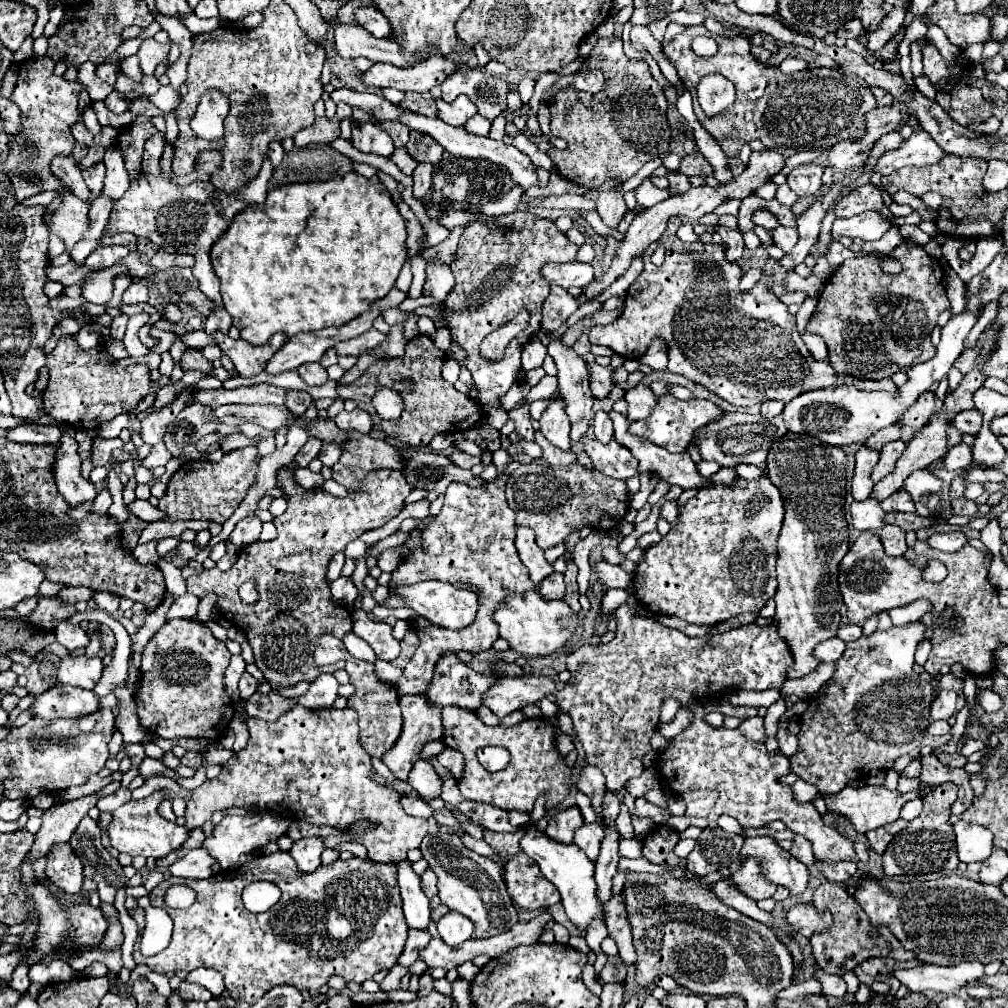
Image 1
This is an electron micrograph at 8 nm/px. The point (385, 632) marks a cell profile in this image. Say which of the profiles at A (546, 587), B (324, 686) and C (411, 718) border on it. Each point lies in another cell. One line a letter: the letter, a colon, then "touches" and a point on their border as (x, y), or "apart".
A: apart
B: apart
C: apart

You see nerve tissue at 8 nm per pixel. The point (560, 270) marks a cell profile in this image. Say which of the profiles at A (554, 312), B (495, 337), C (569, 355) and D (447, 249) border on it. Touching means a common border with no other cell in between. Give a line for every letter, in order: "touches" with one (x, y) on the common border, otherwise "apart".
A: touches (559, 285)
B: apart
C: apart
D: apart

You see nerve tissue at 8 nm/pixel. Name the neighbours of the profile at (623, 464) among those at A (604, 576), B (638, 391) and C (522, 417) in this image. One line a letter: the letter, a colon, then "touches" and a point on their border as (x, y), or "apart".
A: apart
B: apart
C: apart

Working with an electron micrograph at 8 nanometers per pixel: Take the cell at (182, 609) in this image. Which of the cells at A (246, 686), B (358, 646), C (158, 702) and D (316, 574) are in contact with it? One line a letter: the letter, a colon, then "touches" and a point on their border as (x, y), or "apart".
A: apart
B: apart
C: touches (181, 618)
D: touches (194, 594)

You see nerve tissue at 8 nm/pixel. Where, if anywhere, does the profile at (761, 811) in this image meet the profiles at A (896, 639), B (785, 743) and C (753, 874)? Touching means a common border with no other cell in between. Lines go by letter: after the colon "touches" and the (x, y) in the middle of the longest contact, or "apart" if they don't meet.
A: touches (789, 766)
B: touches (785, 755)
C: apart

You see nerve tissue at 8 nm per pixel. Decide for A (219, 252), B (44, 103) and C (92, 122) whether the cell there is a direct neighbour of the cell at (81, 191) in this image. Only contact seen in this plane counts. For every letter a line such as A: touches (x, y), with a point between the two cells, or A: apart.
A: apart
B: touches (51, 168)
C: apart

